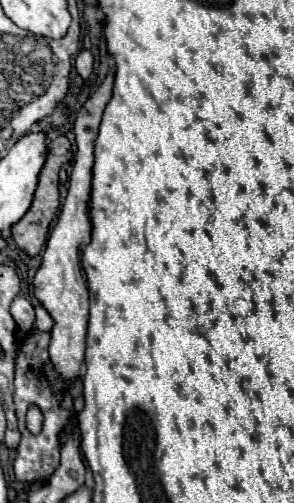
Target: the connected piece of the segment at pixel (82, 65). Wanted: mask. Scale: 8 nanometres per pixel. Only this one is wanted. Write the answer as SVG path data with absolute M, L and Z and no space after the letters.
M81 50L77 60L75 60L75 68L77 68L79 76L87 78L91 74L91 70L93 70L93 52L91 50Z

